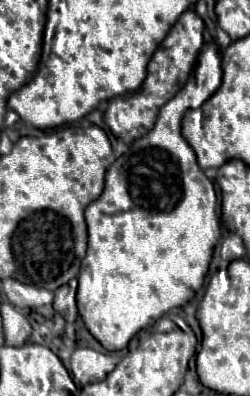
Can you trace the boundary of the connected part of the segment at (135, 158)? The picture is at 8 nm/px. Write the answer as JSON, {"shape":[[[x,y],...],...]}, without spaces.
{"shape":[[[216,43],[204,45],[198,65],[178,95],[170,99],[158,113],[158,121],[150,133],[130,145],[130,153],[116,159],[106,171],[104,193],[85,209],[88,232],[86,257],[78,274],[76,301],[78,313],[86,329],[106,351],[120,351],[144,327],[156,323],[168,309],[182,307],[204,285],[214,245],[221,238],[218,200],[212,181],[196,163],[192,147],[180,133],[180,123],[189,109],[198,109],[220,87],[220,47]]]}

